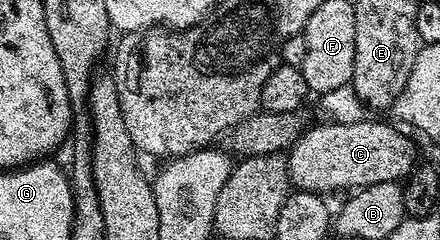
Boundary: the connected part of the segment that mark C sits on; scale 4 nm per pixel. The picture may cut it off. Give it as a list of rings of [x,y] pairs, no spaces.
[[[333,121],[329,125],[313,125],[304,130],[301,136],[293,142],[288,150],[289,159],[289,184],[294,190],[303,193],[320,193],[330,195],[340,189],[344,191],[356,191],[366,189],[368,185],[375,183],[387,183],[388,181],[400,182],[408,178],[415,168],[418,160],[417,149],[409,137],[404,137],[396,124],[388,125],[385,121]]]

